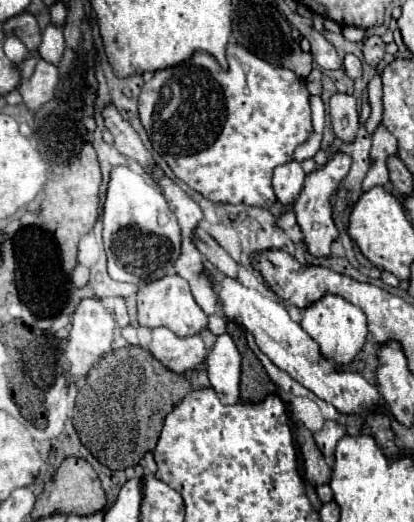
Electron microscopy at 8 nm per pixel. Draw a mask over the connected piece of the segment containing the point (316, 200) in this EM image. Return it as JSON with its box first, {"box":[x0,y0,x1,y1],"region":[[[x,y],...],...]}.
{"box":[295,151,351,257],"region":[[[333,151],[327,159],[327,163],[315,171],[311,171],[307,177],[305,177],[305,185],[303,185],[303,191],[299,193],[299,199],[295,201],[295,215],[297,215],[297,223],[303,231],[303,241],[309,249],[311,255],[315,257],[323,257],[323,255],[331,255],[329,247],[331,243],[337,239],[339,231],[335,227],[335,221],[333,221],[333,195],[335,195],[335,189],[339,187],[339,183],[345,179],[345,175],[349,173],[349,167],[351,167],[351,157],[347,153],[341,153],[341,151]]]}

